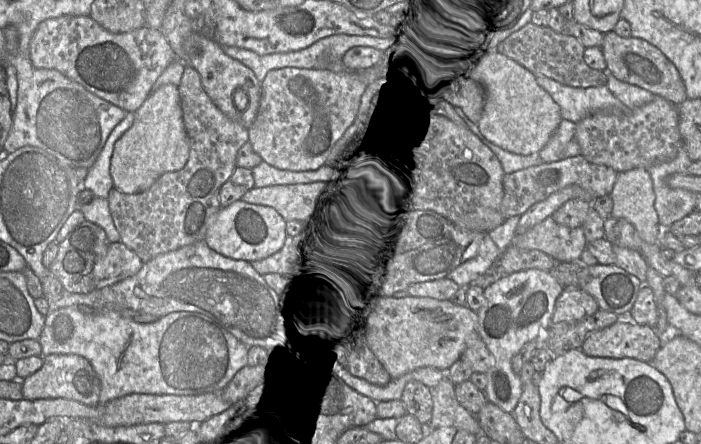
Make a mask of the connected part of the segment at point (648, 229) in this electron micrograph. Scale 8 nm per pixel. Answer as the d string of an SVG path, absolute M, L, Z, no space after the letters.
M634 168L618 174L612 192L612 216L629 221L642 240L656 244L659 218L655 210L655 193L646 168Z

